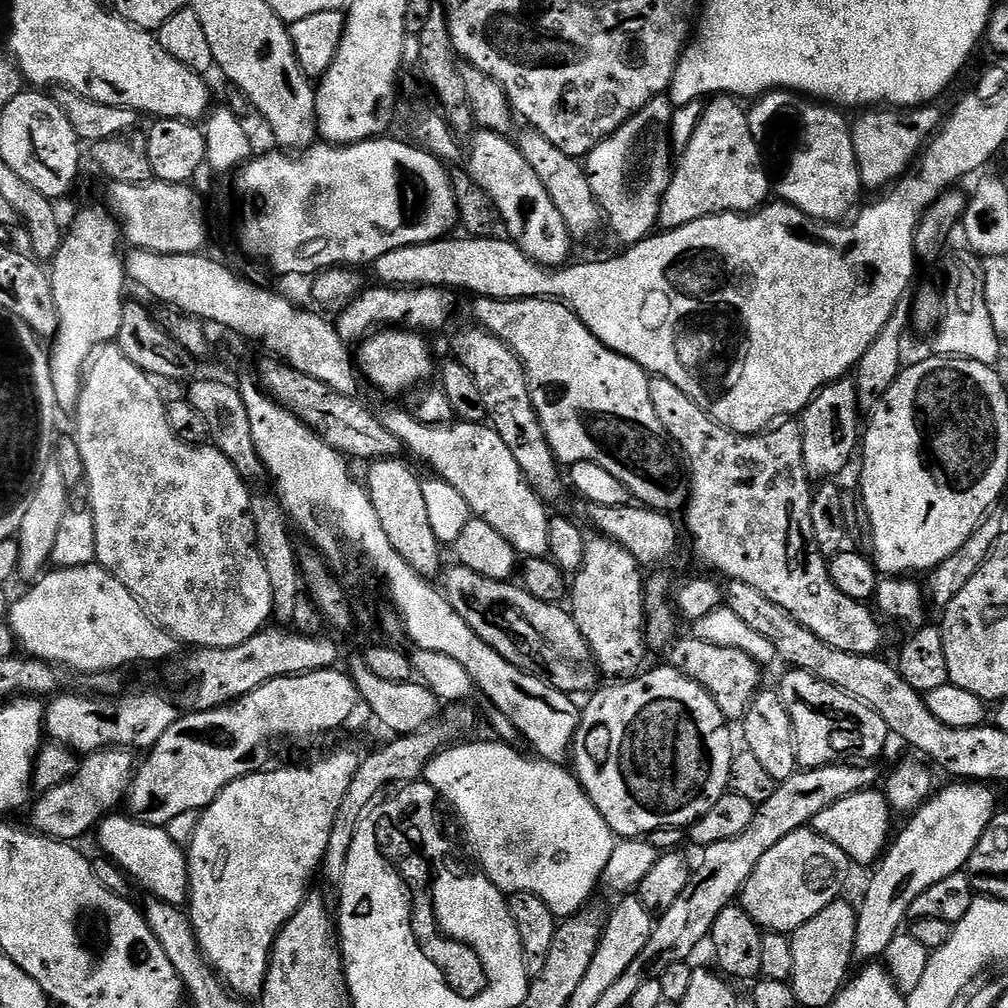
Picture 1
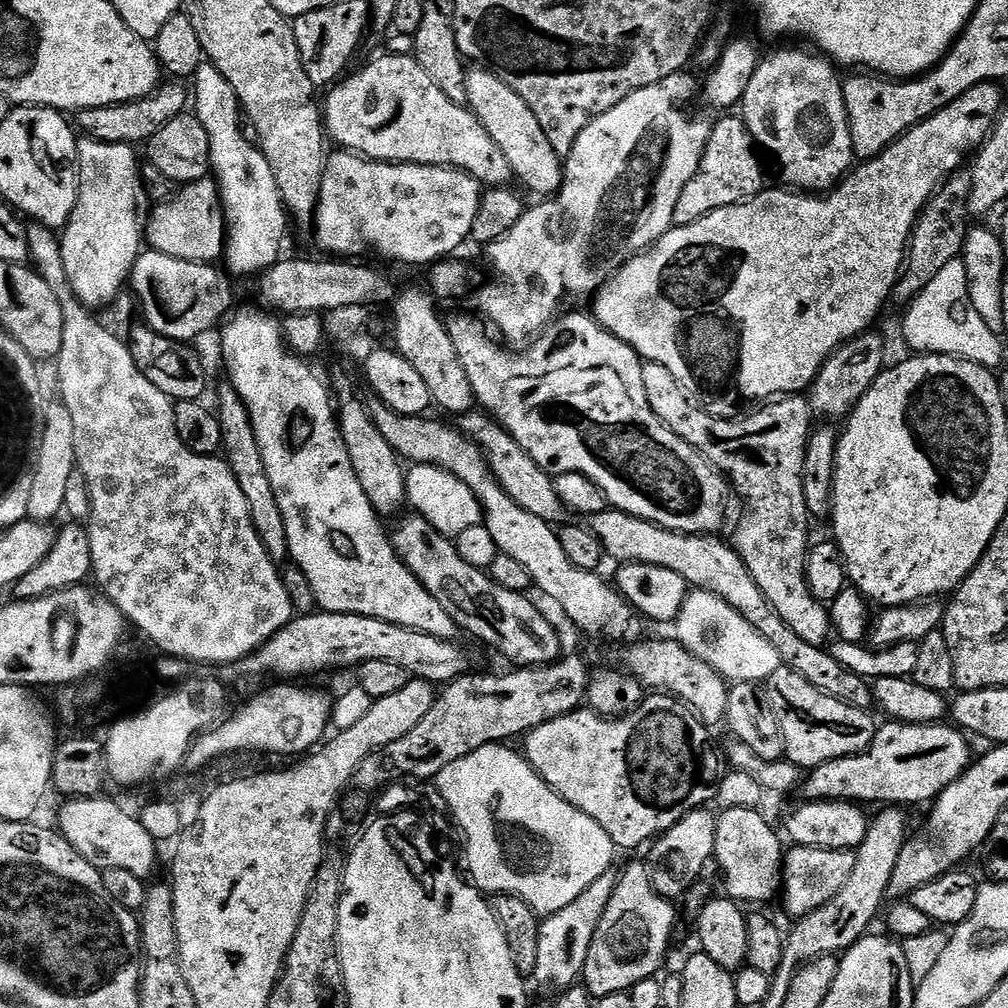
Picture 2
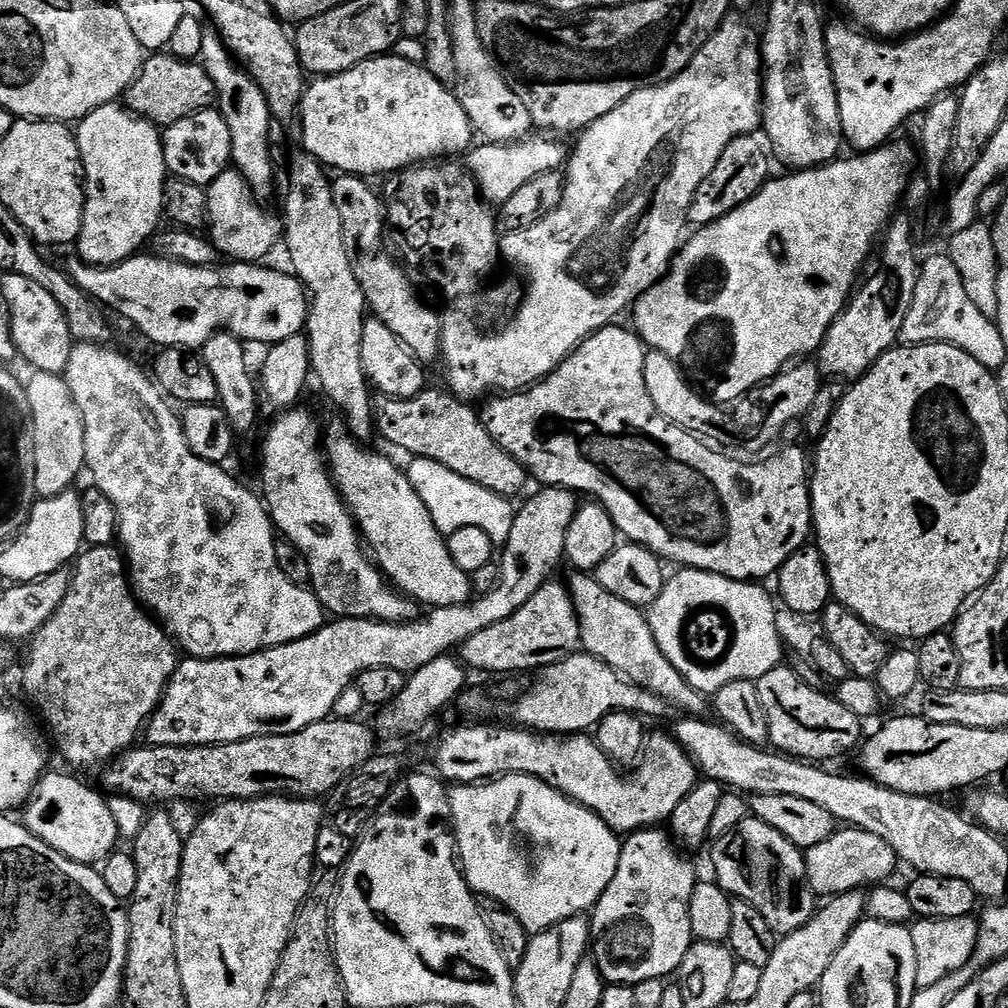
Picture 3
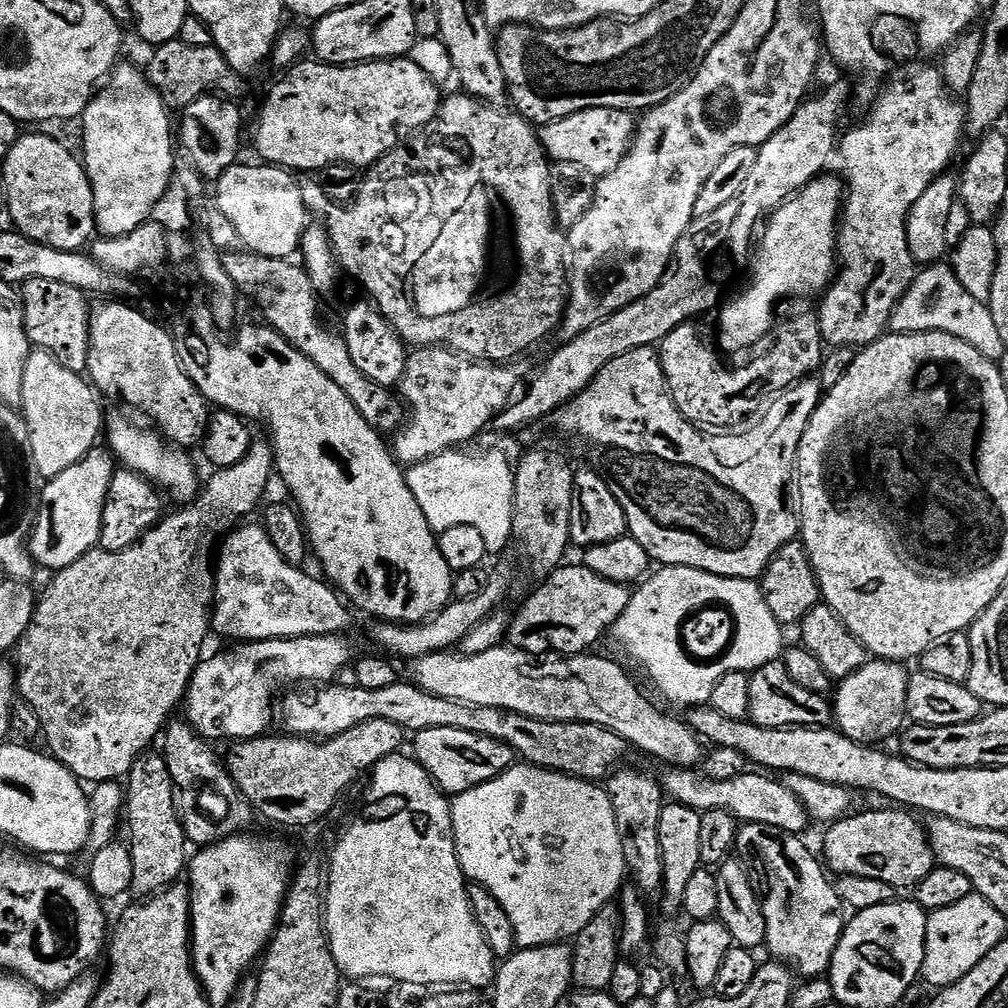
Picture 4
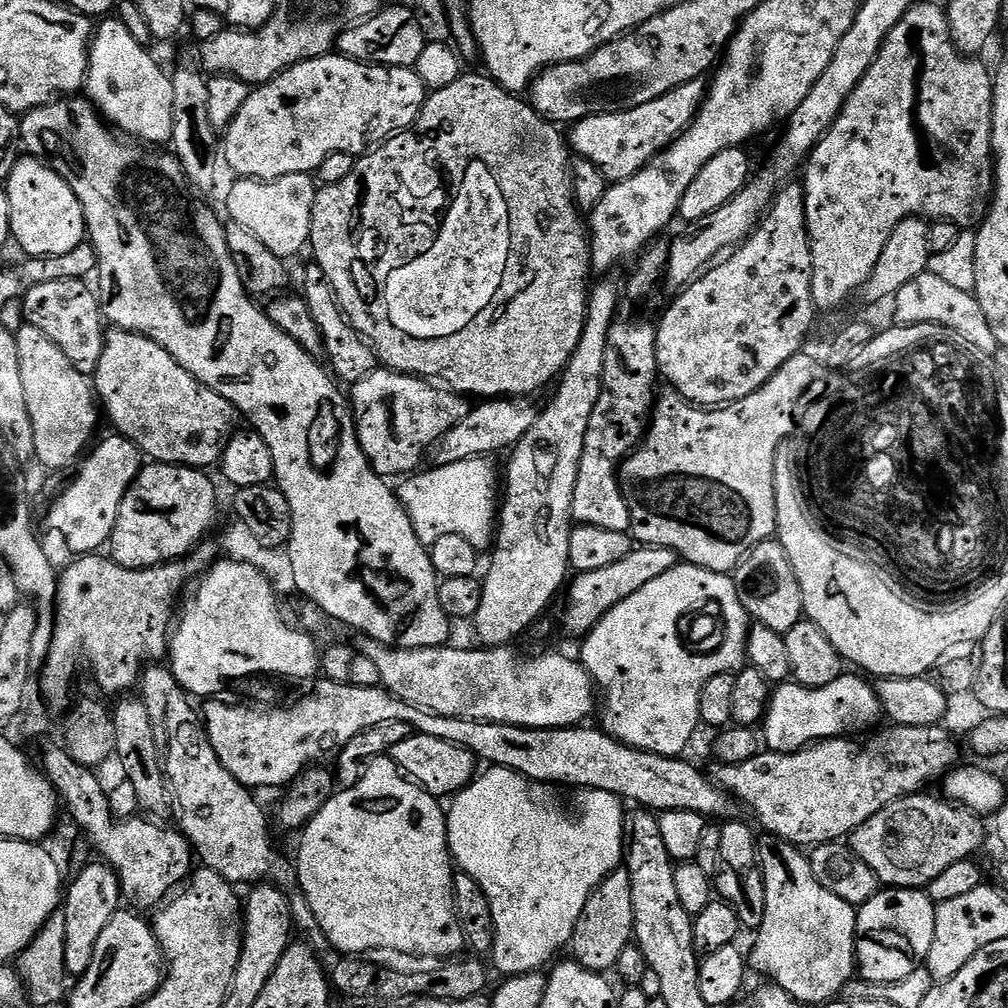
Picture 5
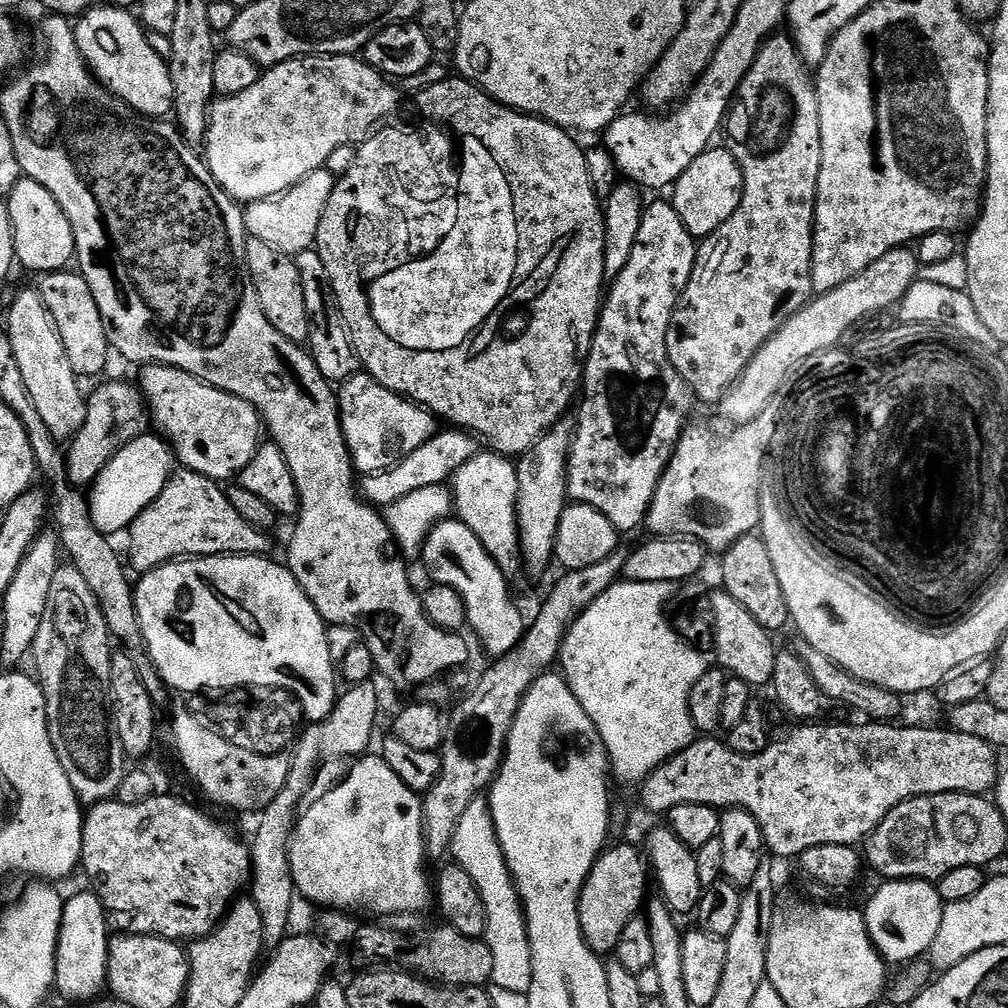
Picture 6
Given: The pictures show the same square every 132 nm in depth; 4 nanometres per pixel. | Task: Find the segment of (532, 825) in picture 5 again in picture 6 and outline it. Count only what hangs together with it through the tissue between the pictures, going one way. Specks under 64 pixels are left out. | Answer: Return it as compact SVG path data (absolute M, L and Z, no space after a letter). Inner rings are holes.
M481 798L470 802L466 814L462 814L462 822L458 822L450 856L455 863L462 866L462 870L466 870L466 874L470 874L470 878L474 878L474 886L478 886L482 894L486 910L486 930L482 938L490 946L490 955L494 957L491 983L497 984L504 992L513 992L514 995L523 997L530 990L532 981L528 927L524 921L524 905L520 902L520 895L516 892L512 875L508 873L496 837L487 799Z

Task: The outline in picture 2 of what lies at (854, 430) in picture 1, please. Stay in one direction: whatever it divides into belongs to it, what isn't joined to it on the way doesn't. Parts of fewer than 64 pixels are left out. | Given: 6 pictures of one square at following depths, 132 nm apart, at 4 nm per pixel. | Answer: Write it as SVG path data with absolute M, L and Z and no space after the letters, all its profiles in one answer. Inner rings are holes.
M876 330L855 336L853 340L837 348L832 357L821 366L816 379L807 389L808 405L817 417L824 416L820 418L827 418L832 422L836 422L839 416L847 418L852 415L860 399L868 393L870 386L880 377L885 367L884 340Z

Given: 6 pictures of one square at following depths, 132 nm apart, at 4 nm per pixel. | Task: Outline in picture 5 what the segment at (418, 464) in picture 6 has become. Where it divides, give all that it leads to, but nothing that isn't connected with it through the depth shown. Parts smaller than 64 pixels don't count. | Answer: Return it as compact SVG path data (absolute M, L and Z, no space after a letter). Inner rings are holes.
M488 398L477 406L469 407L466 418L451 428L434 449L436 464L462 462L475 456L491 457L491 452L504 452L515 448L517 442L524 437L526 430L534 426L538 415L537 409L528 405L524 398Z

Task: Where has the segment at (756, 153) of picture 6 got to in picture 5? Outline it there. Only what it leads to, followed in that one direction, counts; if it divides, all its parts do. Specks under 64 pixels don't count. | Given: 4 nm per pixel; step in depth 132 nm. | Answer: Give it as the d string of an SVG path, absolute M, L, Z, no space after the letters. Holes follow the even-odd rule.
M796 182L785 184L747 240L677 296L680 297L665 310L660 324L655 325L659 375L663 379L665 376L688 403L702 408L733 404L766 386L783 364L801 355L800 347L818 317L812 301L812 251L803 187Z

